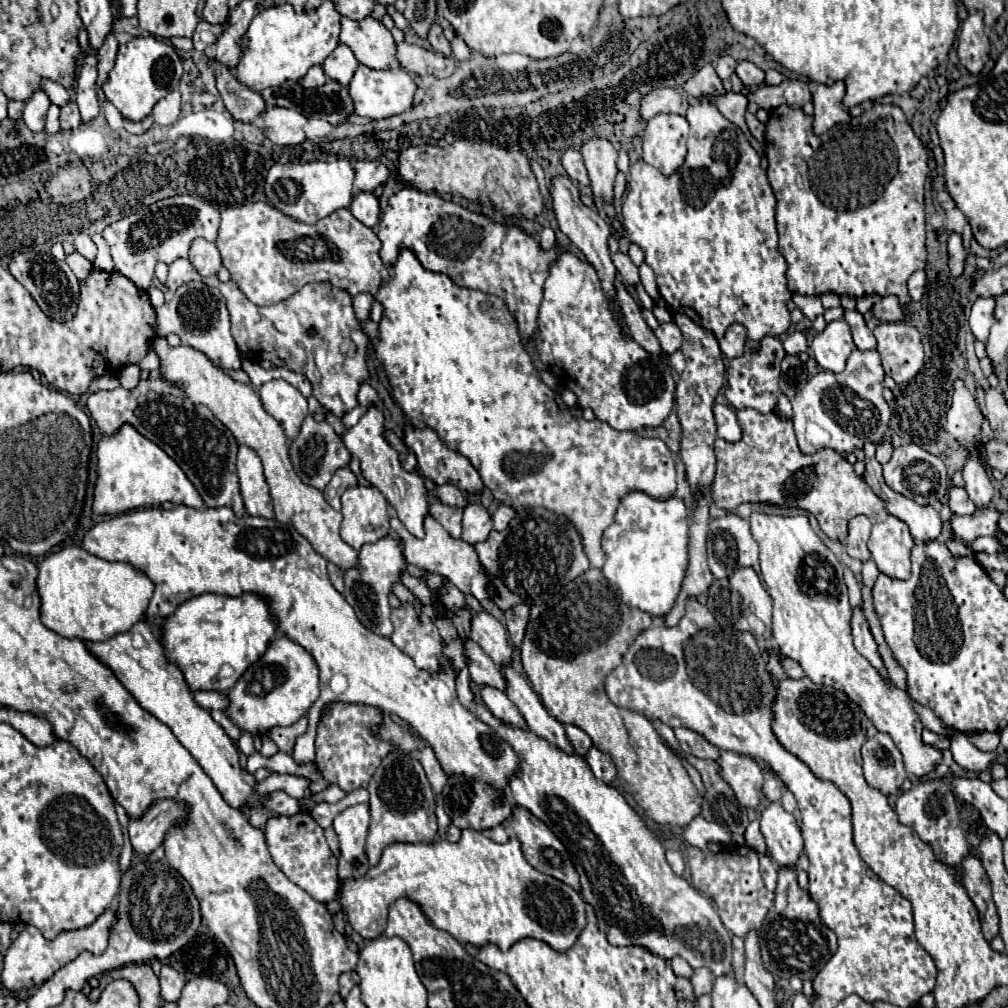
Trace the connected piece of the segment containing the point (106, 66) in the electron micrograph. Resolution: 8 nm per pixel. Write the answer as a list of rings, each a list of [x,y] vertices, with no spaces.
[[[109,34],[109,36],[105,38],[105,42],[103,42],[103,46],[99,48],[99,54],[97,54],[97,60],[99,60],[99,64],[97,64],[97,72],[99,72],[99,76],[97,76],[97,98],[99,98],[101,102],[105,100],[105,94],[103,94],[101,86],[103,86],[103,82],[107,80],[109,72],[111,72],[111,68],[113,68],[113,64],[115,64],[117,46],[119,46],[119,44],[117,44],[115,36]]]

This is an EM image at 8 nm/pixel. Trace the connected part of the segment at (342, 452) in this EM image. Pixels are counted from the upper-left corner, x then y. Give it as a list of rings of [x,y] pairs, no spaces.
[[[313,416],[305,418],[299,436],[291,442],[289,454],[291,454],[291,462],[293,462],[295,472],[299,474],[299,478],[305,484],[315,486],[317,490],[325,488],[325,484],[333,476],[333,470],[339,470],[341,466],[347,466],[349,460],[351,460],[349,450],[343,446],[343,442],[337,436],[337,432],[333,430],[333,426],[329,426],[327,422],[315,422]]]

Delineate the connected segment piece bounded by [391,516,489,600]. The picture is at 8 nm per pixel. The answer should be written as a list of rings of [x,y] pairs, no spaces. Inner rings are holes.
[[[425,516],[423,526],[425,526],[425,538],[415,538],[413,534],[407,532],[407,528],[403,526],[403,522],[399,518],[391,518],[391,528],[395,530],[395,534],[399,534],[399,538],[405,544],[405,560],[413,566],[419,566],[419,568],[425,568],[429,572],[445,576],[463,594],[473,594],[477,600],[487,598],[489,578],[487,578],[483,566],[477,562],[473,546],[467,544],[465,540],[453,540],[447,534],[447,530],[433,516]]]

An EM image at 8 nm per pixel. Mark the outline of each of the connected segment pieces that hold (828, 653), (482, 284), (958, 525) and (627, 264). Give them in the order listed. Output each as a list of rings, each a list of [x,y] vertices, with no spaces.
[[[751,516],[751,534],[759,544],[760,575],[773,598],[773,638],[783,654],[797,660],[807,678],[841,690],[861,706],[879,732],[891,734],[903,754],[909,776],[923,776],[941,762],[941,752],[921,742],[921,720],[907,692],[887,684],[853,648],[851,606],[843,566],[811,530],[807,516]]]
[[[403,188],[389,198],[389,206],[383,210],[379,226],[377,226],[377,236],[381,240],[379,254],[381,254],[381,260],[385,266],[395,264],[399,252],[407,248],[417,256],[417,260],[423,264],[423,268],[427,268],[431,272],[443,272],[459,286],[477,288],[481,292],[503,298],[507,302],[511,314],[519,322],[519,332],[521,332],[523,342],[527,342],[535,334],[537,310],[541,304],[541,290],[543,290],[543,282],[547,278],[549,262],[553,262],[553,258],[557,258],[557,254],[561,254],[561,248],[557,244],[549,252],[543,252],[539,248],[539,242],[533,236],[525,234],[523,230],[519,230],[515,226],[495,224],[493,220],[489,220],[483,214],[469,212],[467,208],[447,202],[433,192],[427,194],[427,192],[421,192],[415,188]]]
[[[979,508],[969,516],[953,514],[949,520],[949,528],[955,540],[969,544],[979,536],[995,536],[997,522],[999,522],[999,510]]]
[[[615,252],[611,258],[613,258],[615,268],[617,268],[617,270],[621,272],[621,276],[625,278],[625,286],[635,288],[635,286],[639,284],[639,270],[637,270],[637,266],[631,262],[631,258],[629,258],[627,254],[623,254],[623,252]]]

